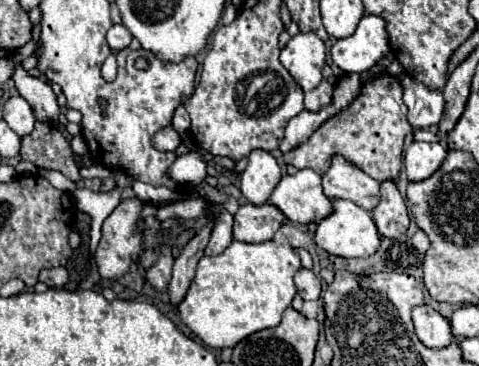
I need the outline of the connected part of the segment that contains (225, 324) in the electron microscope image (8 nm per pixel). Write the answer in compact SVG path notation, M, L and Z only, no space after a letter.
M274 240L262 244L246 244L246 242L232 242L222 254L218 256L204 256L198 262L196 276L190 284L190 290L182 304L178 306L178 314L182 322L210 348L234 348L242 338L248 334L260 332L264 328L272 328L280 324L280 318L286 308L290 308L292 298L296 296L294 274L300 270L300 258L290 246L276 244Z

